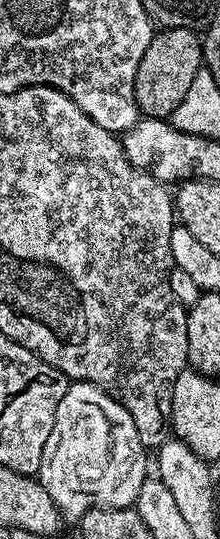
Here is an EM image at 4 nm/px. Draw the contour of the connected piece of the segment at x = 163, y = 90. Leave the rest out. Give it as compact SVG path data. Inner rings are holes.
M168 27L158 31L139 62L135 76L138 111L144 117L167 118L182 103L191 83L203 66L203 50L198 35L189 29Z

